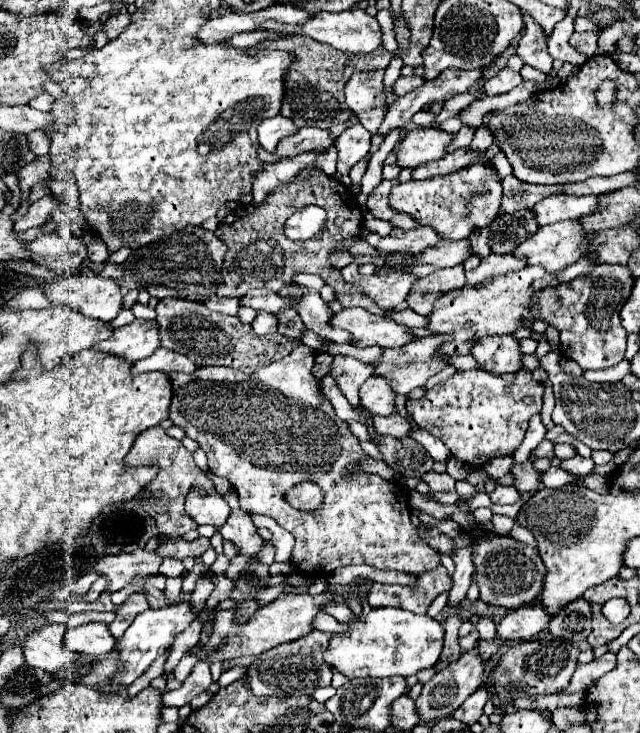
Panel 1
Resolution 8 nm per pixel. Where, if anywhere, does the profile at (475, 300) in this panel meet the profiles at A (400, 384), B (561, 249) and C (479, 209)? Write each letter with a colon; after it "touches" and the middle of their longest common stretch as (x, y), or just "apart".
A: touches (442, 343)
B: touches (541, 267)
C: apart

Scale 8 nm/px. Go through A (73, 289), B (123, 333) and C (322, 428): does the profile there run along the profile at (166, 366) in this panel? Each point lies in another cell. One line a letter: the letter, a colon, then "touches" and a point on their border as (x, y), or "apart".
A: apart
B: touches (148, 355)
C: touches (184, 372)

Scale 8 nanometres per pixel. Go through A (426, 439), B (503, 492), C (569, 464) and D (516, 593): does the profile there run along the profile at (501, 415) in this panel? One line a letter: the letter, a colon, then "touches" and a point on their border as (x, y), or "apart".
A: touches (438, 438)
B: apart
C: apart
D: apart

